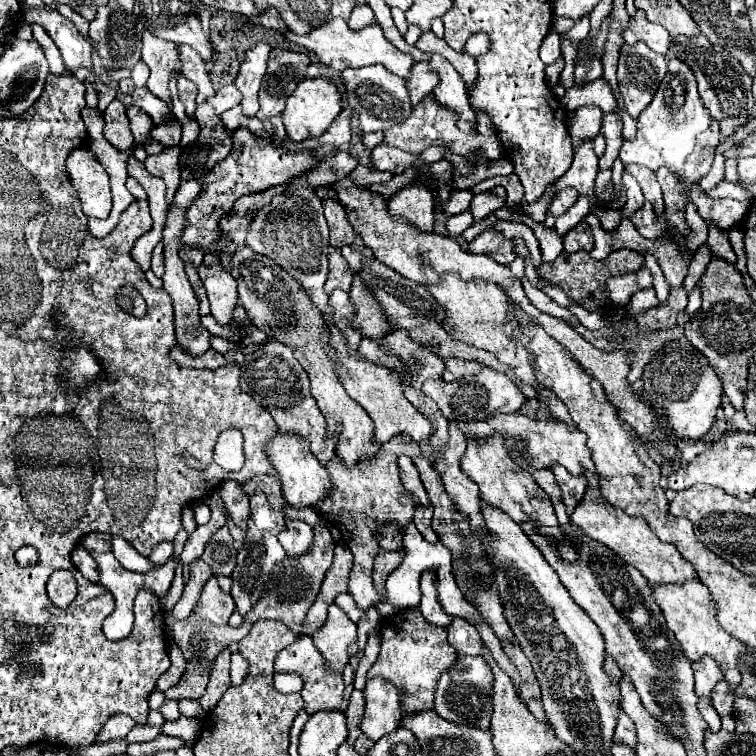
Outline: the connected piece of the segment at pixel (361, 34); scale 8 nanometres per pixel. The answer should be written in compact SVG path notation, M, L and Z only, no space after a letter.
M336 18L330 24L324 24L324 26L312 30L310 34L304 34L304 36L298 36L294 32L286 32L286 40L294 42L294 44L300 44L300 46L306 46L308 50L312 50L320 58L322 64L326 64L326 66L330 66L334 70L362 68L362 66L370 66L370 64L382 64L392 74L396 74L400 78L406 78L410 74L412 66L416 64L414 62L414 56L412 54L406 54L406 52L400 52L382 34L382 28L380 26L370 24L370 26L364 26L360 30L352 30L344 18Z

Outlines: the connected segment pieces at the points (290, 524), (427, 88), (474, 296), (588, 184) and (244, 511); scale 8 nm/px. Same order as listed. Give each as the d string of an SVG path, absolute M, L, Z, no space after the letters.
M286 518L286 530L278 534L278 542L290 556L302 556L312 544L312 528L302 520Z
M418 62L412 70L412 76L408 76L408 88L412 96L412 104L418 104L426 94L430 94L438 84L438 74L432 72L430 62Z
M446 272L442 278L440 278L440 284L436 286L426 286L428 292L448 310L448 314L452 316L450 320L450 326L456 328L454 330L454 336L458 340L464 340L464 342L470 342L474 344L476 348L484 348L488 352L492 352L500 362L508 364L514 374L524 382L524 384L532 384L536 390L538 390L538 396L540 400L552 410L552 414L566 422L570 428L576 428L576 424L572 424L572 418L568 416L568 410L564 408L564 404L560 406L560 400L556 400L556 396L550 392L550 390L544 390L538 386L536 378L534 378L534 370L532 370L532 364L528 360L528 352L524 352L524 346L522 344L516 344L512 342L510 338L510 326L506 322L506 314L510 312L510 304L506 302L506 294L504 290L494 284L494 282L486 282L486 280L462 280L458 274L454 272Z
M588 140L580 148L576 148L572 166L558 180L558 190L570 186L570 188L576 188L580 194L590 194L594 190L594 178L598 170L600 170L598 156L592 150L592 140Z
M228 480L228 482L220 484L218 494L220 494L220 498L224 500L226 510L228 510L230 518L232 518L232 522L234 522L236 526L240 526L242 530L246 530L246 528L248 528L248 526L246 526L246 520L248 520L248 516L250 516L248 494L246 494L246 492L240 488L240 484L234 482L234 480Z

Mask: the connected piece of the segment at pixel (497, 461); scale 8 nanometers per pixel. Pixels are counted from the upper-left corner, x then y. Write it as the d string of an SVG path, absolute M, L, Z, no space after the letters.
M494 432L492 436L482 438L482 440L468 438L466 444L468 446L466 446L464 456L460 458L460 466L478 484L482 500L488 502L488 504L492 504L492 506L496 506L496 508L502 508L502 512L506 512L518 524L522 524L524 520L528 520L528 516L536 516L534 514L536 510L530 504L530 494L540 494L540 488L532 480L530 472L522 470L520 466L516 466L510 460L510 456L504 450L502 436Z

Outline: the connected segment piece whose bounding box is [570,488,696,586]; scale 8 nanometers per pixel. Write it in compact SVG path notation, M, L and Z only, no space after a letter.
M588 488L582 504L576 506L576 510L570 514L570 520L574 526L580 528L582 534L606 544L612 548L626 564L632 564L640 570L640 574L652 584L684 584L686 580L696 578L696 572L688 560L682 558L682 554L676 550L674 544L666 544L656 538L652 528L646 524L644 518L634 518L624 514L620 508L614 508L598 488Z

